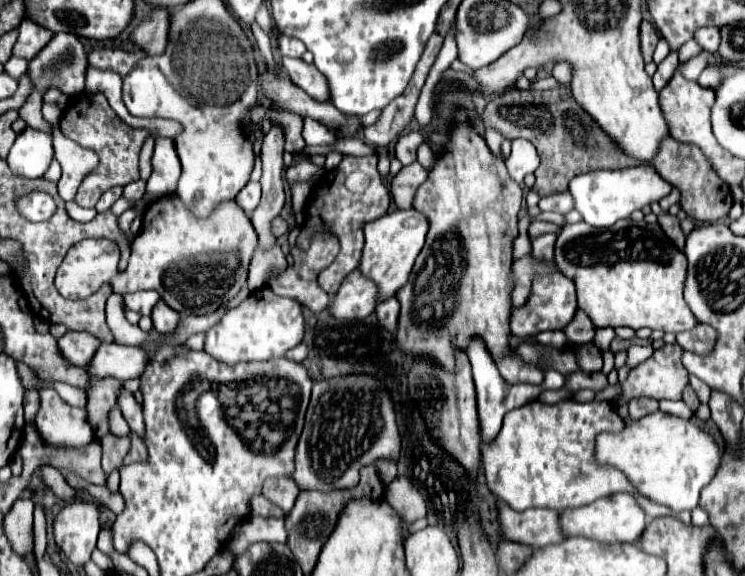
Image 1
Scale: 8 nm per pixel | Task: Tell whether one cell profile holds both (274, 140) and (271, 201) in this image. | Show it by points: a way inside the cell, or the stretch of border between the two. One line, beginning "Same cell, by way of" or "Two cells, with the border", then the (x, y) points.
Same cell, by way of (275, 171)

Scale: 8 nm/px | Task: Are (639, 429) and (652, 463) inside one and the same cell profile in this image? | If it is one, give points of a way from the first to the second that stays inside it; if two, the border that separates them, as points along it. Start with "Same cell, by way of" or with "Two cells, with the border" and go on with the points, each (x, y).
Same cell, by way of (649, 446)

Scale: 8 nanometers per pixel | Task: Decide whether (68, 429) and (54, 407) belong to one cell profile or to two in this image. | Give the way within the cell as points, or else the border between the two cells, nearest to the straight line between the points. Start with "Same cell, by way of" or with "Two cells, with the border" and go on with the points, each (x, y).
Same cell, by way of (59, 418)

